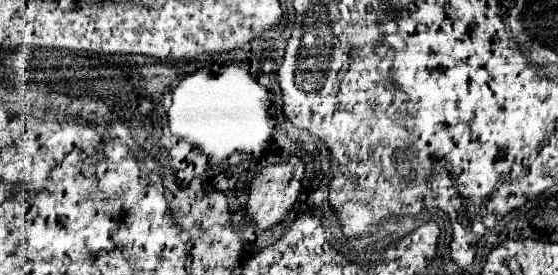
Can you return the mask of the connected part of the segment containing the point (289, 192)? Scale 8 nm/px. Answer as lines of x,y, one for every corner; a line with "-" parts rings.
289,157
285,163
271,165
257,173
257,177
251,181
251,191
249,191
249,203
247,203
247,213
255,221
259,233
267,233
273,225
285,221
289,211
293,209
297,195
301,191
301,179
303,179
303,161
299,157

